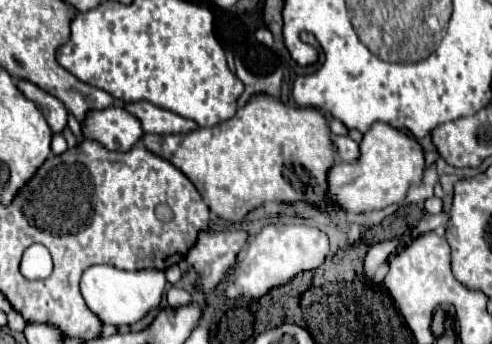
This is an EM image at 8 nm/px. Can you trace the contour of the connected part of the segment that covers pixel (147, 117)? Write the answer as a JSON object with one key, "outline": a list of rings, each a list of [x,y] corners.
{"outline":[[[135,102],[125,106],[131,114],[139,116],[143,130],[153,132],[153,134],[187,134],[197,130],[197,122],[183,118],[171,110],[159,108],[151,102]]]}

